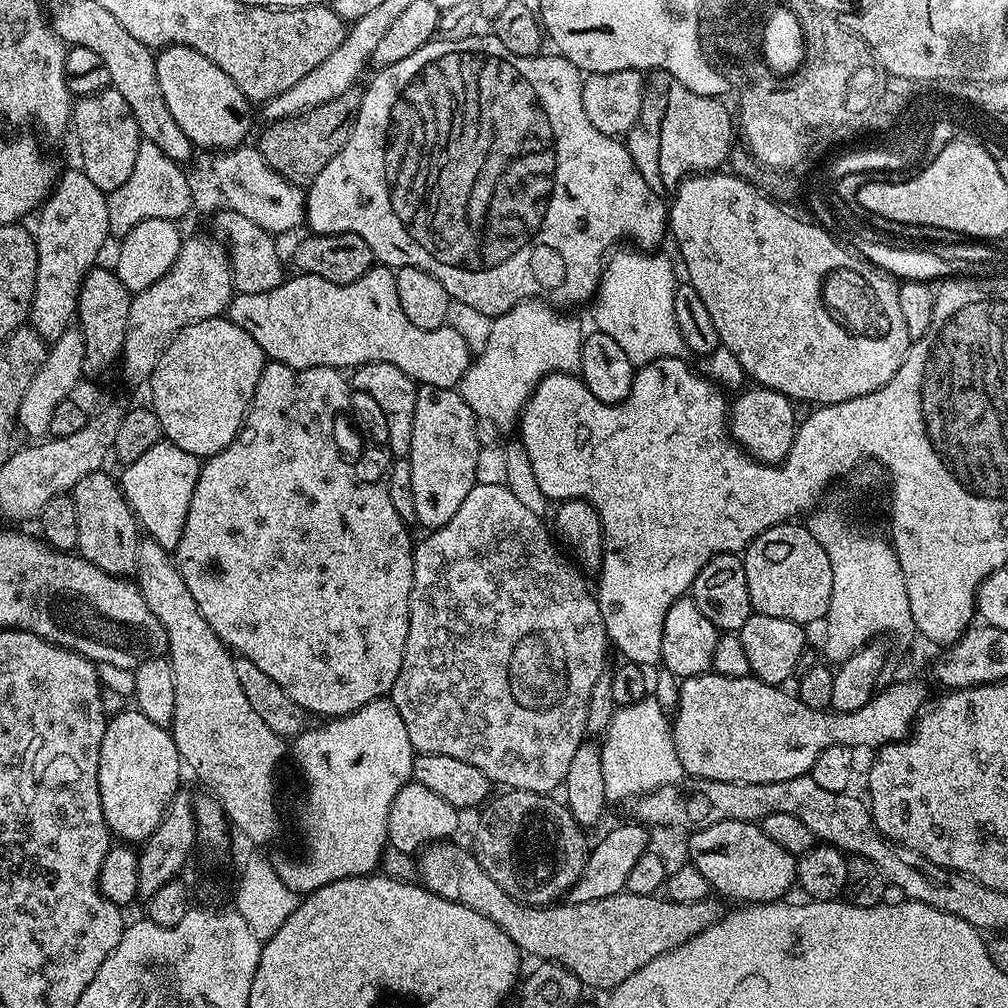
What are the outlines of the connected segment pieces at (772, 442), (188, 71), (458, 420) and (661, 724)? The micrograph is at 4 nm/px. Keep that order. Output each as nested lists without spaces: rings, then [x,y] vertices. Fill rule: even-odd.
[[[752,386],[741,391],[737,400],[733,399],[728,414],[728,430],[731,439],[745,452],[761,464],[781,464],[788,457],[790,446],[796,437],[798,416],[797,405],[773,388]]]
[[[172,44],[159,49],[156,69],[158,82],[162,85],[162,98],[166,98],[166,106],[170,106],[174,122],[178,122],[178,130],[190,138],[193,146],[197,149],[234,149],[249,139],[248,131],[252,128],[250,101],[234,82],[230,82],[224,71],[210,62],[210,58],[198,54],[198,50],[190,46]]]
[[[419,385],[414,402],[414,434],[410,434],[410,450],[407,460],[410,462],[410,482],[414,486],[415,523],[421,524],[424,530],[435,530],[446,526],[454,514],[458,514],[458,506],[466,502],[466,494],[476,482],[476,467],[482,441],[476,437],[478,417],[470,410],[470,406],[461,398],[455,387]]]
[[[645,698],[633,704],[617,707],[614,718],[602,737],[600,753],[602,778],[606,781],[606,794],[612,802],[631,801],[635,797],[644,795],[645,792],[652,792],[658,786],[679,784],[686,776],[682,762],[678,762],[678,750],[674,746],[669,713],[654,698]]]

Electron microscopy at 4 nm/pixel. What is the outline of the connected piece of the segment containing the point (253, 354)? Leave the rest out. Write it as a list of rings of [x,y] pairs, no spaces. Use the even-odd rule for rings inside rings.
[[[215,316],[186,326],[168,343],[162,358],[158,358],[158,366],[154,366],[150,381],[150,407],[156,413],[164,436],[182,450],[201,458],[218,454],[230,446],[244,425],[244,418],[252,404],[256,383],[265,363],[262,346],[258,346],[258,342],[254,342],[254,338],[250,338],[242,326],[224,316]]]

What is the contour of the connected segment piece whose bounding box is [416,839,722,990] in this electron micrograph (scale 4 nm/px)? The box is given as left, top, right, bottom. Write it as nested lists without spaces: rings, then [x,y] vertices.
[[[451,839],[428,845],[419,853],[416,871],[419,883],[436,896],[458,902],[494,922],[516,943],[521,953],[550,964],[561,964],[574,974],[585,989],[617,988],[630,974],[642,970],[646,962],[654,962],[662,954],[682,946],[690,938],[702,934],[706,926],[718,922],[721,901],[709,898],[702,902],[679,904],[663,895],[643,896],[622,891],[598,902],[570,904],[553,902],[547,906],[524,904],[510,898],[478,862],[475,852]]]

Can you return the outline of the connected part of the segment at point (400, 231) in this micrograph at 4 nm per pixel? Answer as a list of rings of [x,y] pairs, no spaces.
[[[487,35],[462,38],[462,42],[433,38],[429,44],[414,50],[410,58],[402,58],[402,62],[394,62],[394,66],[386,66],[375,73],[377,76],[363,89],[362,106],[346,146],[326,162],[326,170],[322,170],[307,189],[307,227],[312,227],[309,229],[318,236],[356,232],[381,265],[393,270],[424,268],[446,286],[451,299],[466,302],[466,306],[474,306],[474,310],[482,310],[482,314],[493,318],[523,300],[542,300],[564,310],[571,309],[568,308],[571,304],[587,305],[596,294],[606,260],[604,251],[615,249],[619,240],[633,240],[633,245],[644,250],[655,249],[655,244],[669,231],[669,205],[665,201],[663,204],[661,193],[655,192],[646,178],[642,178],[638,166],[634,166],[634,158],[630,158],[627,143],[590,126],[590,118],[586,118],[586,110],[582,110],[580,69],[559,54],[510,54],[496,35]]]

